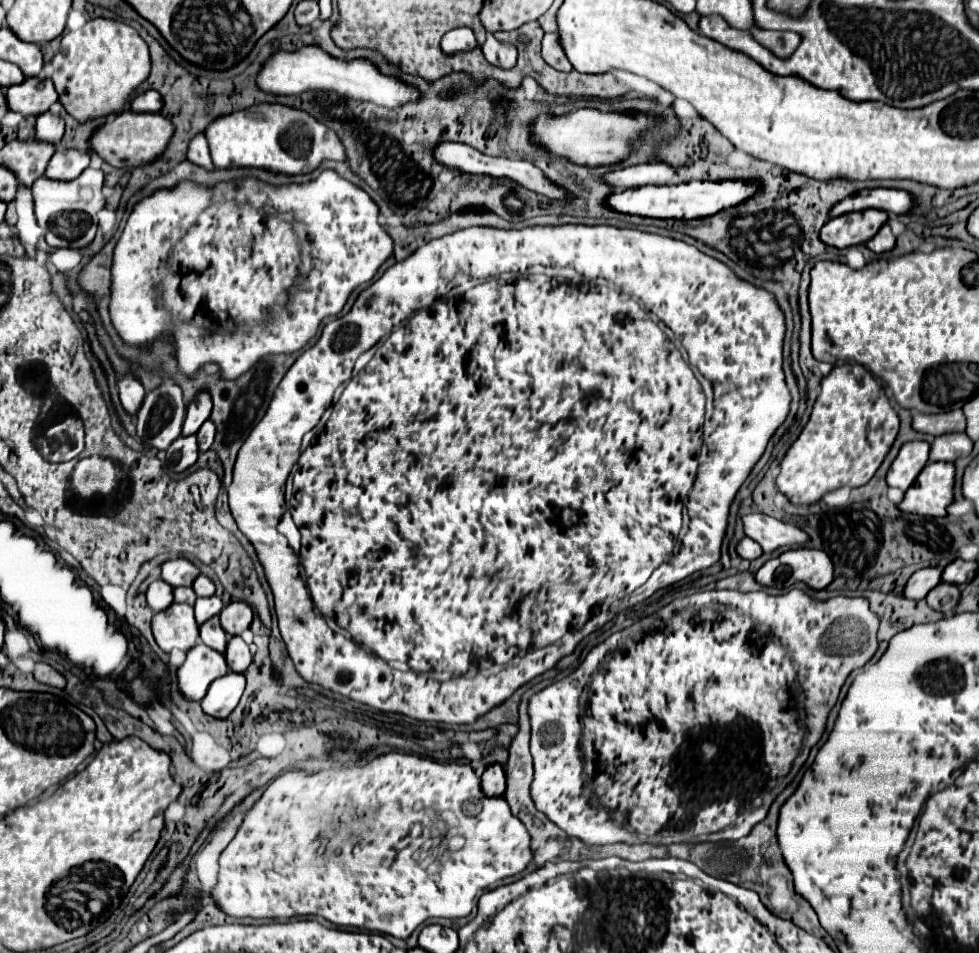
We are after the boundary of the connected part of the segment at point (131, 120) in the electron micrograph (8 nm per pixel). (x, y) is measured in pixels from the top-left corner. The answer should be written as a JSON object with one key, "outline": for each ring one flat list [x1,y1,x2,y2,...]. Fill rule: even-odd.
{"outline":[[125,110,115,114,111,120,103,122,99,128,95,128,95,132,89,138,89,144,91,152,99,154,107,164,115,168,131,168,155,160,167,146,171,134,173,134,173,124,165,120,161,114]]}

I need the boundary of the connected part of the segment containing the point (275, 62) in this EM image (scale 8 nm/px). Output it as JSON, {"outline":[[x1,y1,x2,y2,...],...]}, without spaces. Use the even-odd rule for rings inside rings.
{"outline":[[303,46,295,52,275,52,267,58,255,76,257,88,271,94,301,94,301,92,335,92,343,98,357,102,371,102,389,110,405,104,417,104,423,94,417,86,401,82,397,76,385,76,377,64,367,58,339,60,325,52,321,46]]}

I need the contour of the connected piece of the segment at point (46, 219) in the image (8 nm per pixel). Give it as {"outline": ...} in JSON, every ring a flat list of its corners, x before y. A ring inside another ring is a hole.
{"outline":[[87,168,81,176,67,182,41,176,33,182,31,190,37,224,45,230,45,240,51,248,85,248,93,242,97,230,97,212,105,206,101,170]]}

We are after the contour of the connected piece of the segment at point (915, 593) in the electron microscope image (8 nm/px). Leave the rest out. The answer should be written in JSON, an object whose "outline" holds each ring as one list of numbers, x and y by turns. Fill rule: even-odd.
{"outline":[[923,568,923,570,917,570,907,586,905,586,905,598,911,598,911,600,923,600,927,596,929,590,933,590,939,582,941,582,941,574,943,570,941,568]]}

